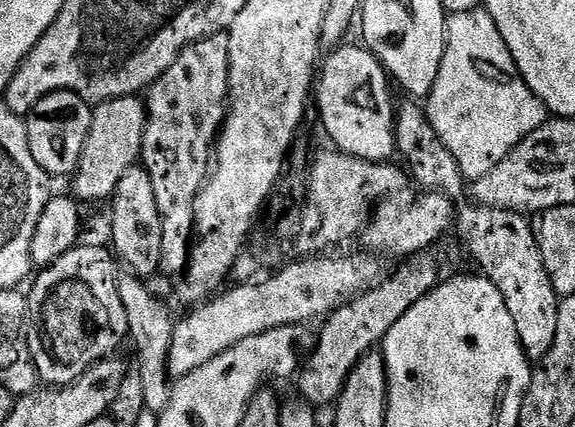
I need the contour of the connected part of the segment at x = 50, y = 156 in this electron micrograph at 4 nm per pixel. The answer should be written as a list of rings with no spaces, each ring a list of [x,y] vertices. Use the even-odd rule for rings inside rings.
[[[60,90],[39,100],[39,104],[32,114],[28,115],[25,123],[27,140],[31,144],[31,156],[35,156],[35,164],[39,164],[39,168],[43,168],[50,176],[72,175],[81,159],[92,119],[93,106],[69,90]]]

